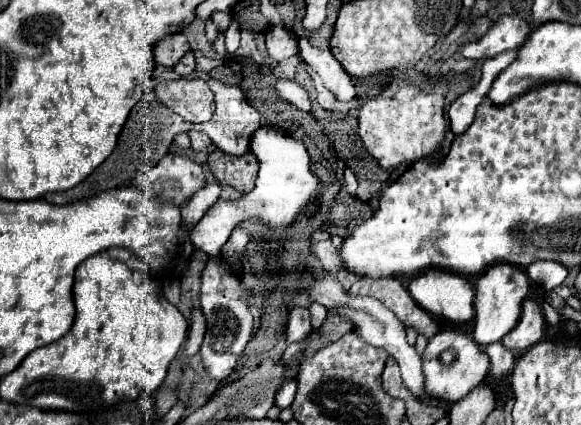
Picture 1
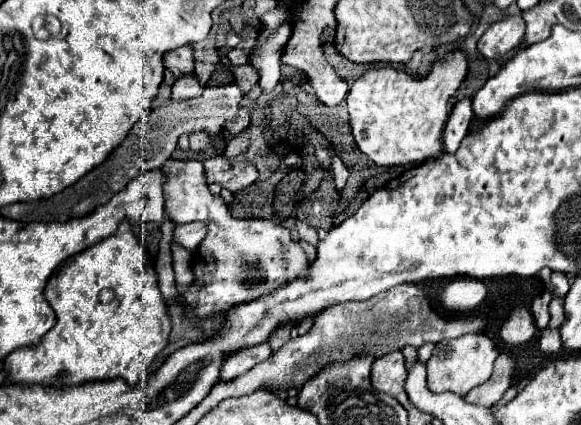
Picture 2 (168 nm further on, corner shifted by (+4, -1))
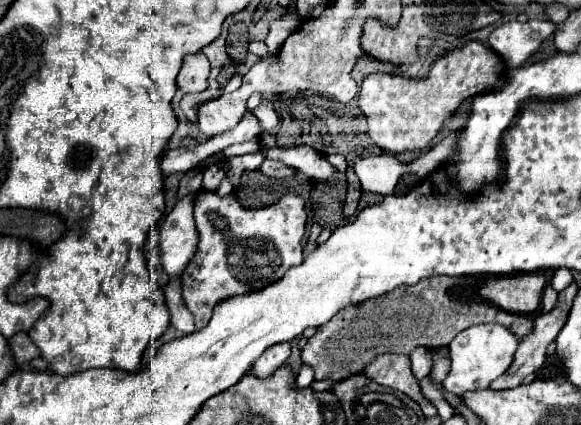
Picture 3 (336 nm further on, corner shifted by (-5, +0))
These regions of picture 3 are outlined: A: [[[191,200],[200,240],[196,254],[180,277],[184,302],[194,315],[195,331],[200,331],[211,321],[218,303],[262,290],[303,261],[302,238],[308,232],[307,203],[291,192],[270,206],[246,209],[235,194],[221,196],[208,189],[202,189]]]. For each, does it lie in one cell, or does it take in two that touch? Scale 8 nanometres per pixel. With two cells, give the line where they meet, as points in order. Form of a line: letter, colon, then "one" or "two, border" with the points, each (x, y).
A: one

